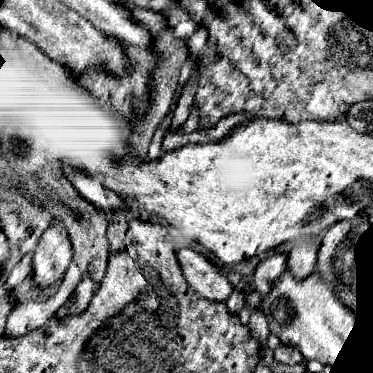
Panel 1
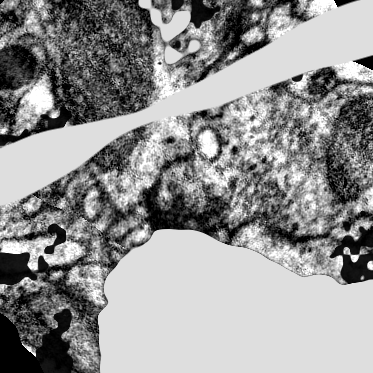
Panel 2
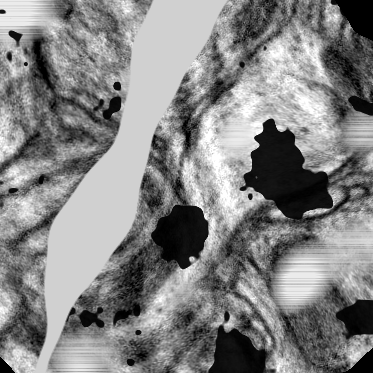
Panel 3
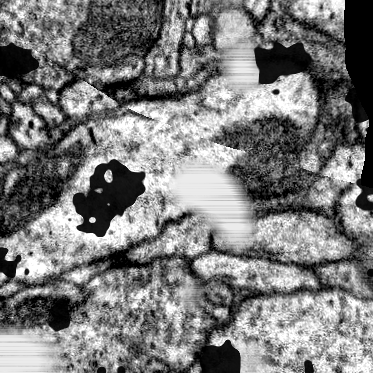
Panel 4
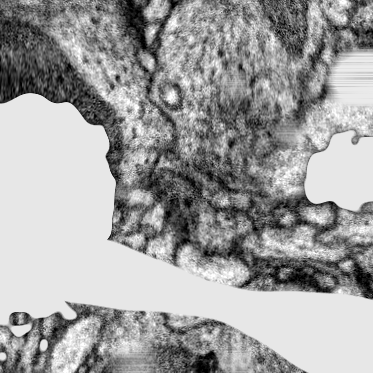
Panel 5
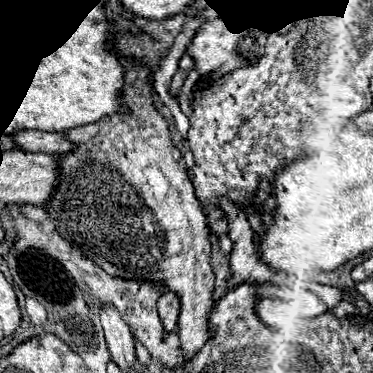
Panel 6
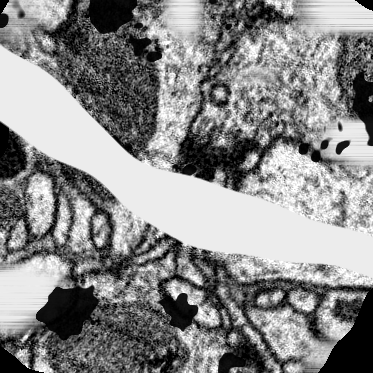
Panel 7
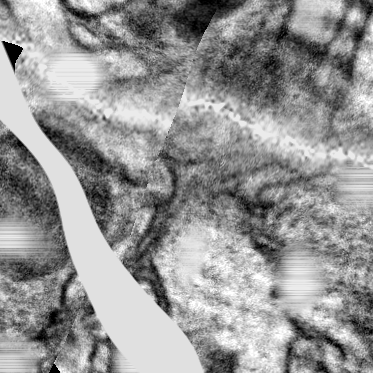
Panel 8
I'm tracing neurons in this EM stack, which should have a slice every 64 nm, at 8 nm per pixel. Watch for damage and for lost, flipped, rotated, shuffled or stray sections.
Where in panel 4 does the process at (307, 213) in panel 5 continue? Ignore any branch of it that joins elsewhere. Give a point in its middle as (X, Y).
(2, 148)

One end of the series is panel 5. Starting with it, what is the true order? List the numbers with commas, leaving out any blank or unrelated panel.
5, 2, 7, 6, 8, 1, 3, 4

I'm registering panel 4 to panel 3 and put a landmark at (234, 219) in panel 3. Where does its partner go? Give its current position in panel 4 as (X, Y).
(150, 126)

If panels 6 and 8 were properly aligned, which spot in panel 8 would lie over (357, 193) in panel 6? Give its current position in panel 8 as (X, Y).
(213, 301)

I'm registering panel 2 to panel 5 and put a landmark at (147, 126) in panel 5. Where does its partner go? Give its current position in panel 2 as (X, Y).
(167, 140)

